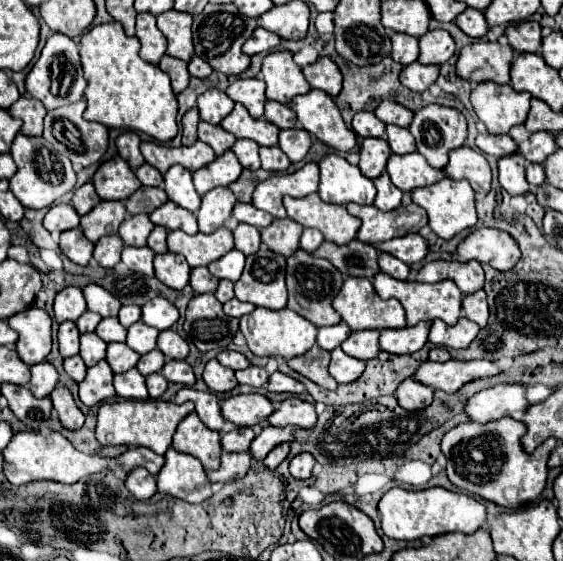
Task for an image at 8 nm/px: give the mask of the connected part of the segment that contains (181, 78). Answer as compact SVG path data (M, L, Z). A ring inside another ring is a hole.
M163 55L159 61L159 67L171 77L171 85L175 93L181 93L187 85L189 85L189 71L187 71L187 63L181 59L175 59L171 55Z

